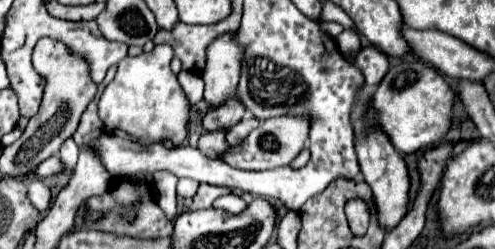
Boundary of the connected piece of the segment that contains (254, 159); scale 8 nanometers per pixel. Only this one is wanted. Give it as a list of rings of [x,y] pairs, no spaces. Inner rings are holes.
[[[281,115],[281,117],[265,119],[255,131],[249,133],[249,137],[241,145],[229,147],[219,159],[235,169],[249,169],[249,171],[289,165],[299,155],[299,151],[305,147],[309,139],[309,127],[311,127],[311,121],[307,115],[299,115],[299,117]]]

